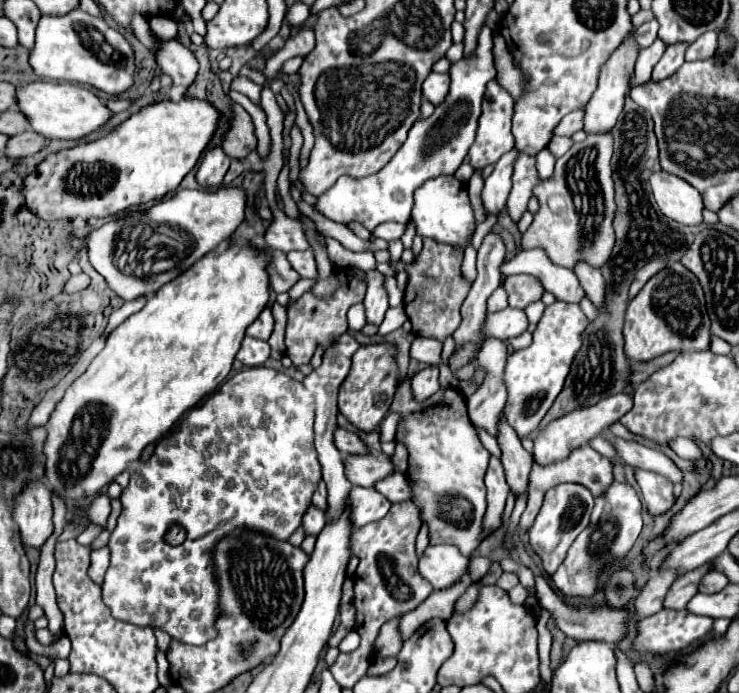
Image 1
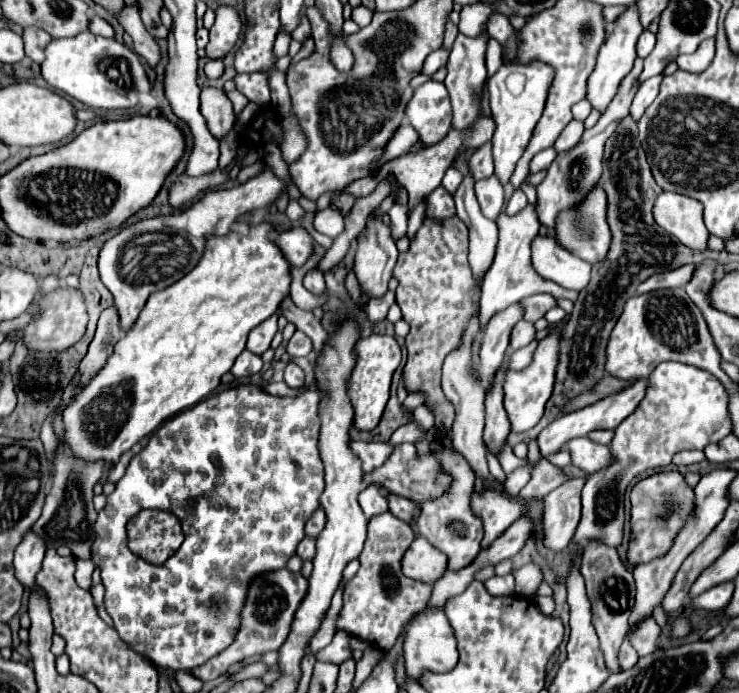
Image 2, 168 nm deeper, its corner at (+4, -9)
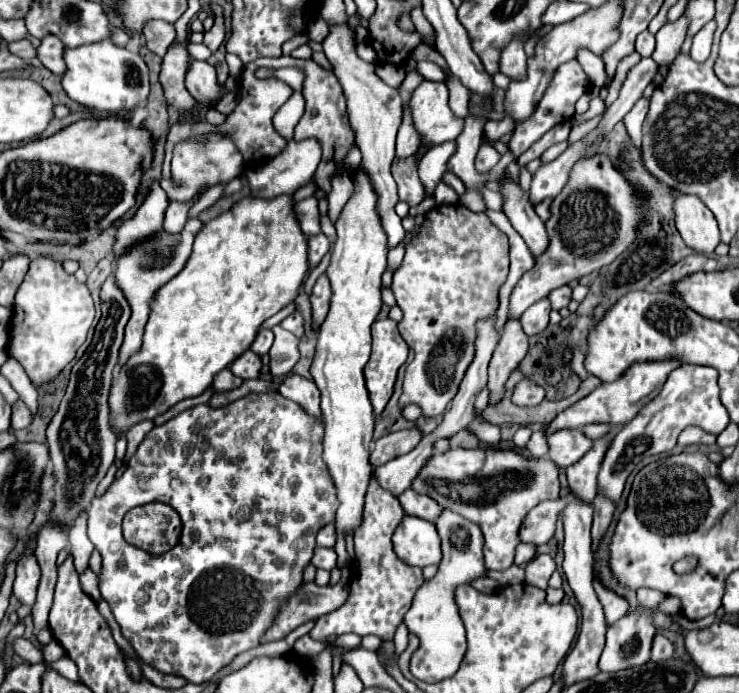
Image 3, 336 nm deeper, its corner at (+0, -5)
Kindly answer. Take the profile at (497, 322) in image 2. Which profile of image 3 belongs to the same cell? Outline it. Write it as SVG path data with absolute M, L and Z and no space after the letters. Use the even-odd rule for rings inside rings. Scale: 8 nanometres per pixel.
M595 154L593 158L585 158L585 162L577 162L571 170L569 182L565 184L565 190L553 200L551 204L551 218L547 220L549 230L549 250L537 258L537 264L533 270L521 276L521 280L515 284L511 298L509 298L509 314L507 320L519 320L521 314L541 298L545 298L551 290L559 288L561 284L567 284L571 280L577 280L581 276L591 274L593 270L599 270L613 262L629 242L635 240L635 228L643 220L643 208L641 208L641 194L625 182L625 178L613 168L611 160L607 156Z

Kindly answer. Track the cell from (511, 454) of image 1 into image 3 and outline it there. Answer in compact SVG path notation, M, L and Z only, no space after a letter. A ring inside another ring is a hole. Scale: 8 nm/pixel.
M507 322L501 332L501 340L489 362L489 404L495 406L507 396L507 380L511 372L527 354L527 336L519 322Z

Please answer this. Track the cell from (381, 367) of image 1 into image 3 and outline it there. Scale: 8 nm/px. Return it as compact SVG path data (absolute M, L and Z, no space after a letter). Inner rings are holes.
M391 318L377 320L373 324L371 358L363 370L375 416L379 416L385 410L393 394L397 370L407 360L407 354L409 354L409 346L399 336L397 324Z

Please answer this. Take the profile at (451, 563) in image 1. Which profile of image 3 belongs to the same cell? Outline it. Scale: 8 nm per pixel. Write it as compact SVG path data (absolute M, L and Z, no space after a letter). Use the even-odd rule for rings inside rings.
M405 516L393 534L395 554L409 566L431 566L441 562L441 542L433 522Z

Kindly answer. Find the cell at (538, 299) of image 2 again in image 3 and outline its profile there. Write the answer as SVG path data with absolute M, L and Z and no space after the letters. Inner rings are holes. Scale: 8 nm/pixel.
M559 286L553 292L549 292L549 302L551 302L551 310L561 310L571 302L571 288L569 286Z

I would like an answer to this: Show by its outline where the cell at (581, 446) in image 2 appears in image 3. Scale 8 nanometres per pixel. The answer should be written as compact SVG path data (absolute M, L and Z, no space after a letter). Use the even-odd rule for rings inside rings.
M559 430L557 434L547 436L547 442L549 458L563 468L579 462L593 448L593 442L583 434L583 430Z

